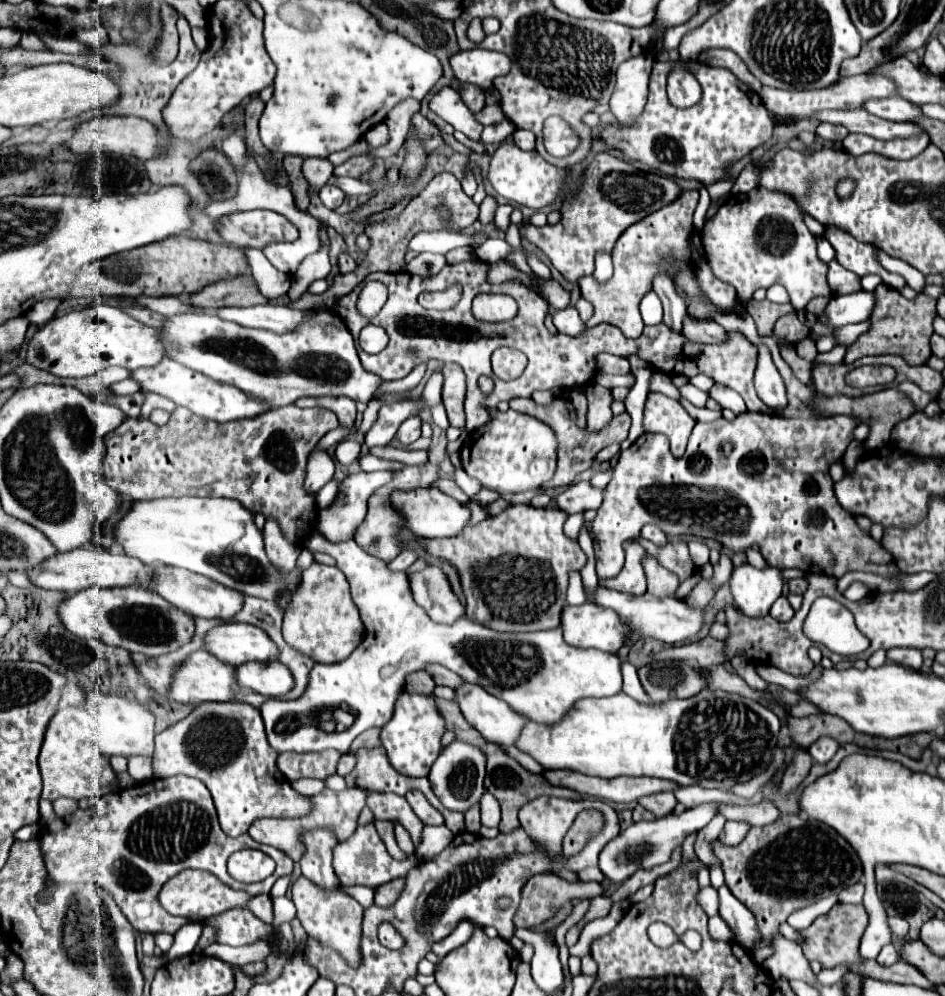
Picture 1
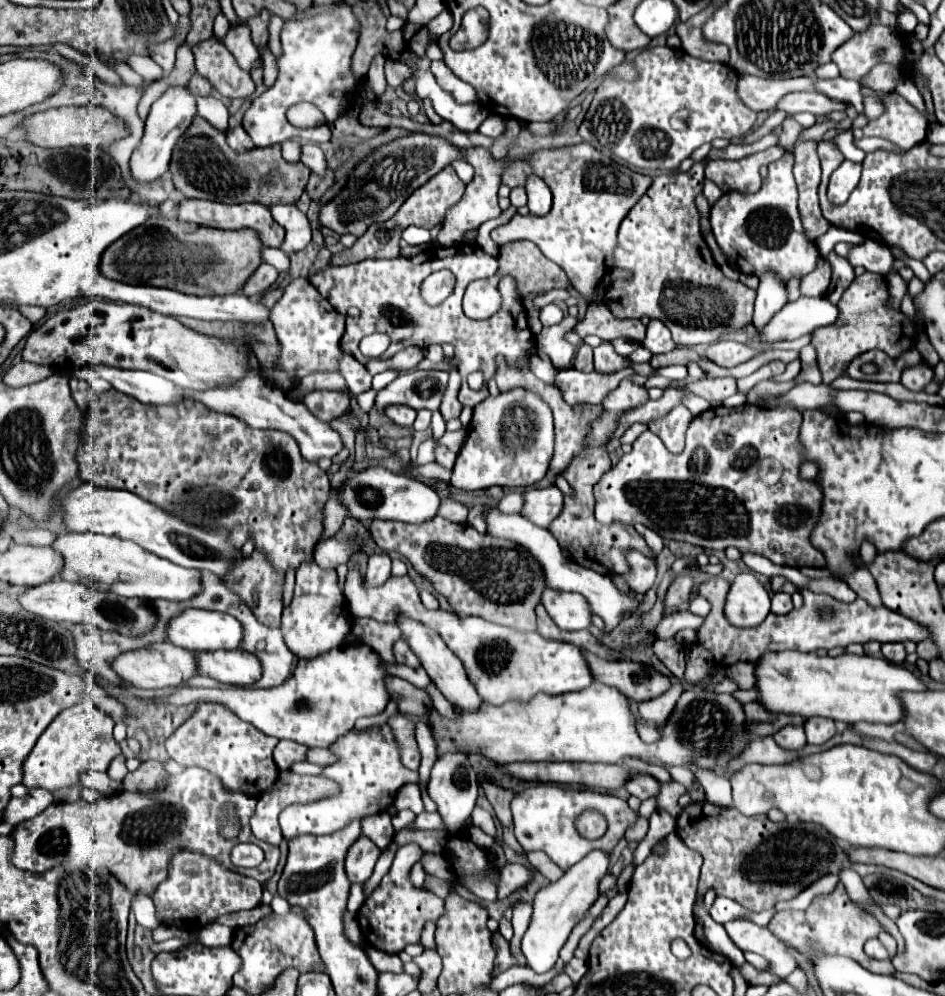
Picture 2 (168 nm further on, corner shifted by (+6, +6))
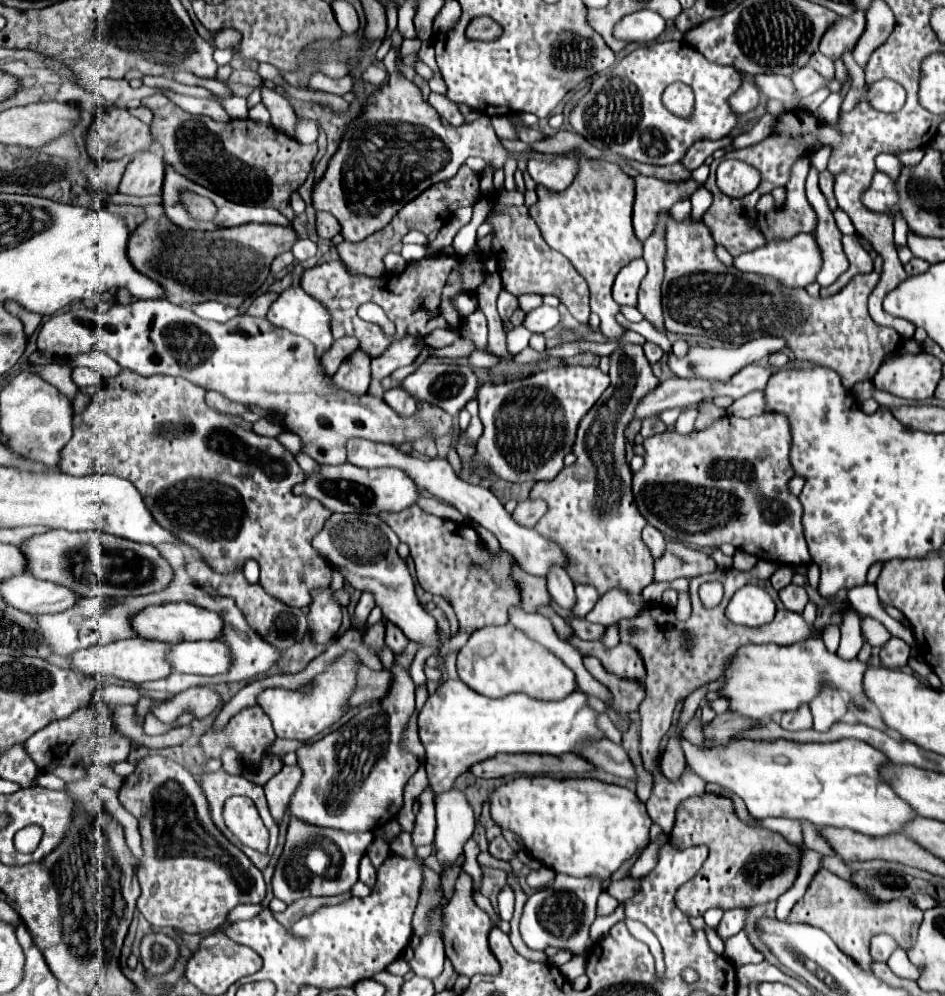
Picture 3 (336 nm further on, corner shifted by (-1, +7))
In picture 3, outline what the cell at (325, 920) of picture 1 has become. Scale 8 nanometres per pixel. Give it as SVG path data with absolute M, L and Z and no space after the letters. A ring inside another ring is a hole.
M290 819L288 827L290 831L286 835L284 853L276 865L272 879L274 895L282 899L286 905L290 905L302 897L324 897L350 891L352 885L358 881L358 863L366 853L368 845L374 841L374 835L370 831L346 833L312 827L300 823L298 819Z

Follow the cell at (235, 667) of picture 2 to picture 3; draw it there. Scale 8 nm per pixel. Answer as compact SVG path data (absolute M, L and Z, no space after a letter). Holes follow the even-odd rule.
M222 641L172 645L172 667L178 673L220 675L232 667L230 649Z

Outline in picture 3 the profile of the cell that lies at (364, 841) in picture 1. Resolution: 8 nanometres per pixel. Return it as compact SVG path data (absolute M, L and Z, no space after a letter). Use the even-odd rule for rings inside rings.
M364 855L362 861L360 861L360 881L366 883L366 885L370 885L370 887L374 887L374 883L376 883L376 869L370 863L368 855Z

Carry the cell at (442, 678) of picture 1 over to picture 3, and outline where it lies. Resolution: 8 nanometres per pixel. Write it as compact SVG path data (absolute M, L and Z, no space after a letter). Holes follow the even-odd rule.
M394 623L386 625L386 645L392 649L394 655L402 655L406 651L406 647L408 647L406 635Z

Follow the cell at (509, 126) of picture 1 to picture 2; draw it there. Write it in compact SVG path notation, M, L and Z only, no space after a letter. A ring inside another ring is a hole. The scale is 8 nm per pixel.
M491 114L491 116L479 126L479 132L497 138L497 136L501 136L501 134L505 132L505 120L503 120L501 116L497 116L497 114Z

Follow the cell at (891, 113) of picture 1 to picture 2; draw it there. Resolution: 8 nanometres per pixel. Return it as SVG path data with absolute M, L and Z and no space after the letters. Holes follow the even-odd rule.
M815 78L817 80L817 92L833 98L833 100L841 100L841 102L851 102L857 112L863 110L863 96L859 92L859 82L857 80L845 80L845 78L833 78L833 80L825 80L825 78Z

